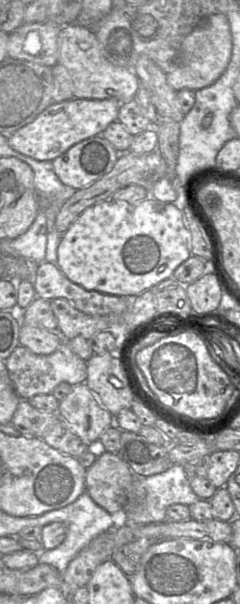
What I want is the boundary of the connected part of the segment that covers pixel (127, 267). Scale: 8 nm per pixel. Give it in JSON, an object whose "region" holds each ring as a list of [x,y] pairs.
{"region":[[[152,197],[136,204],[106,200],[88,207],[63,233],[56,265],[70,281],[88,291],[115,296],[138,296],[171,278],[176,268],[191,255],[191,233],[183,212],[175,204],[163,203]]]}

